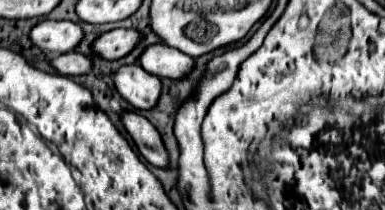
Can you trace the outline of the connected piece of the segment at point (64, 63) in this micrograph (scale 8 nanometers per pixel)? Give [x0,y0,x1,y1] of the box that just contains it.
[51,52,93,76]

